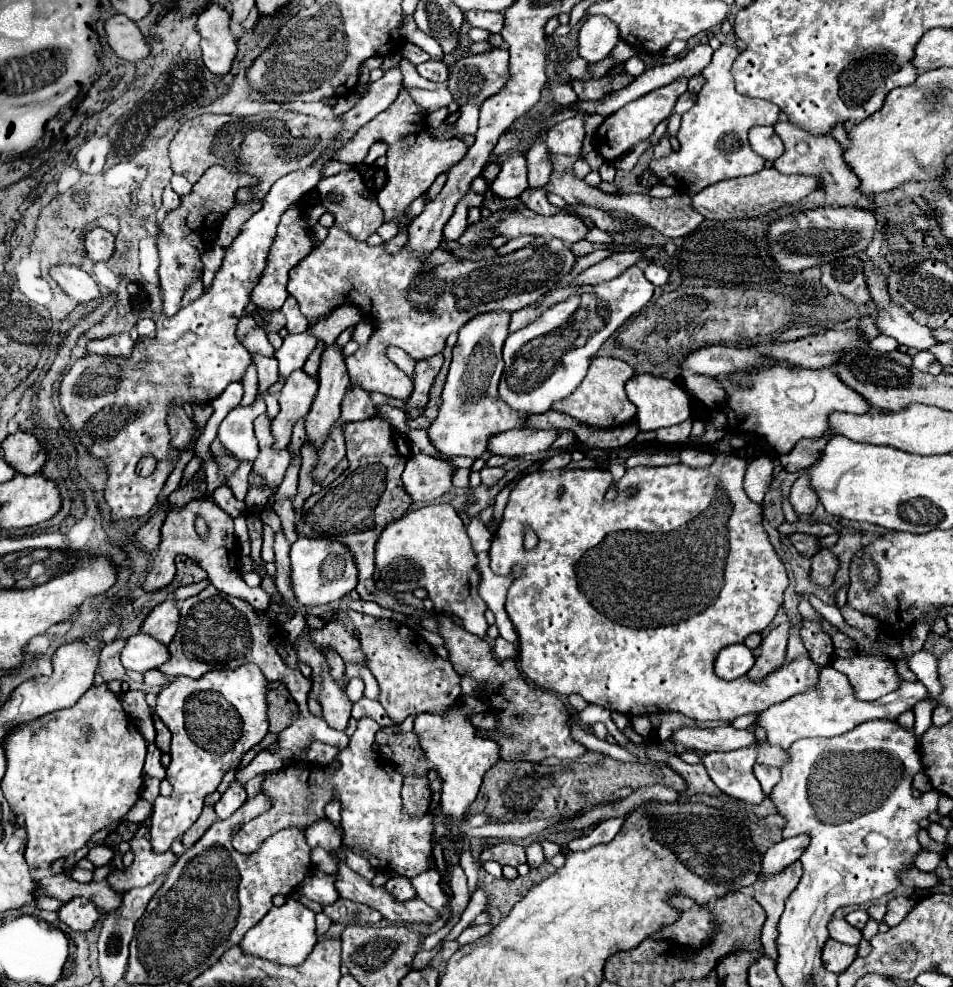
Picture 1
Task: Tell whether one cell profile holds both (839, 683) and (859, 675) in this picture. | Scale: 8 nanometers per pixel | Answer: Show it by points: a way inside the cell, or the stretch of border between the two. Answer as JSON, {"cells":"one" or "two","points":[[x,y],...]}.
{"cells":"two","points":[[830,665],[835,670],[843,672],[843,674],[849,677],[851,684],[854,685],[855,696],[858,699],[871,701]]}

